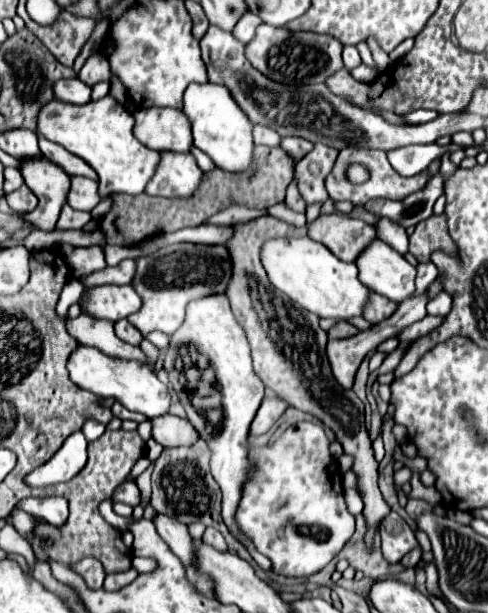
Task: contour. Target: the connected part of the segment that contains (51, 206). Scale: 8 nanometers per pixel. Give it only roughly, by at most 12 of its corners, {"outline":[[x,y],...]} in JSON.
{"outline":[[24,158],[20,174],[38,208],[24,214],[52,232],[70,176],[48,158]]}

